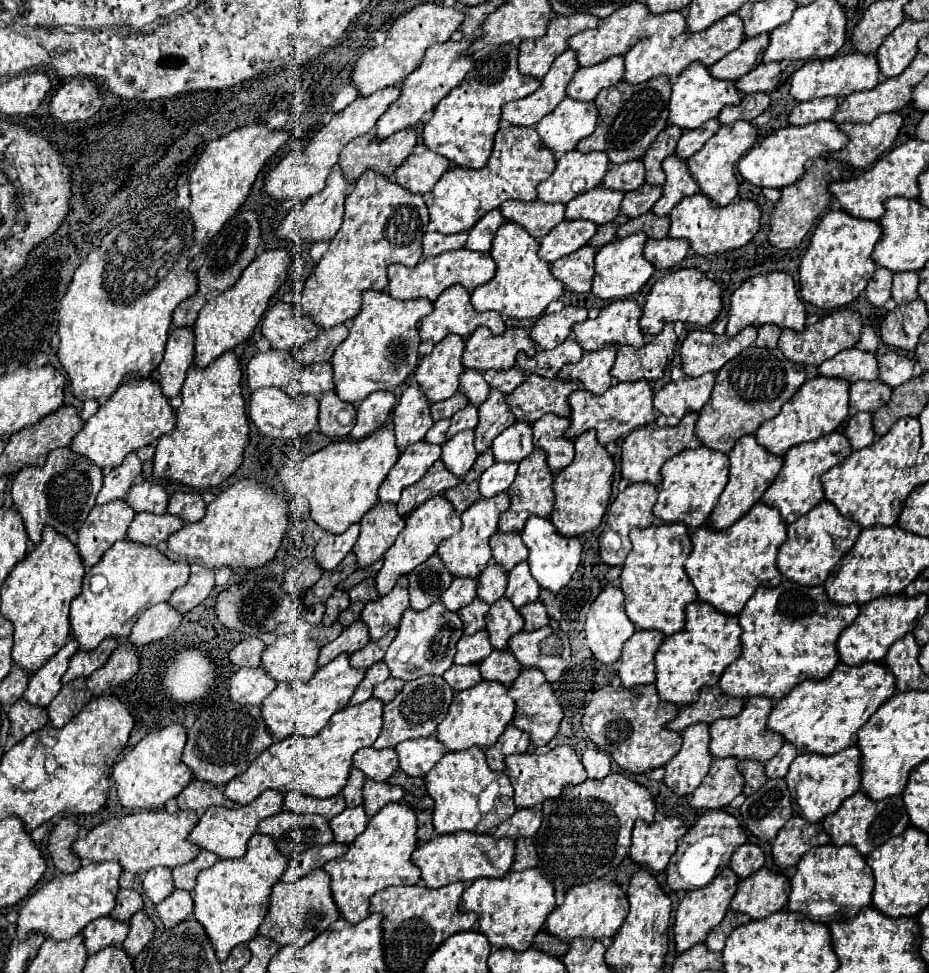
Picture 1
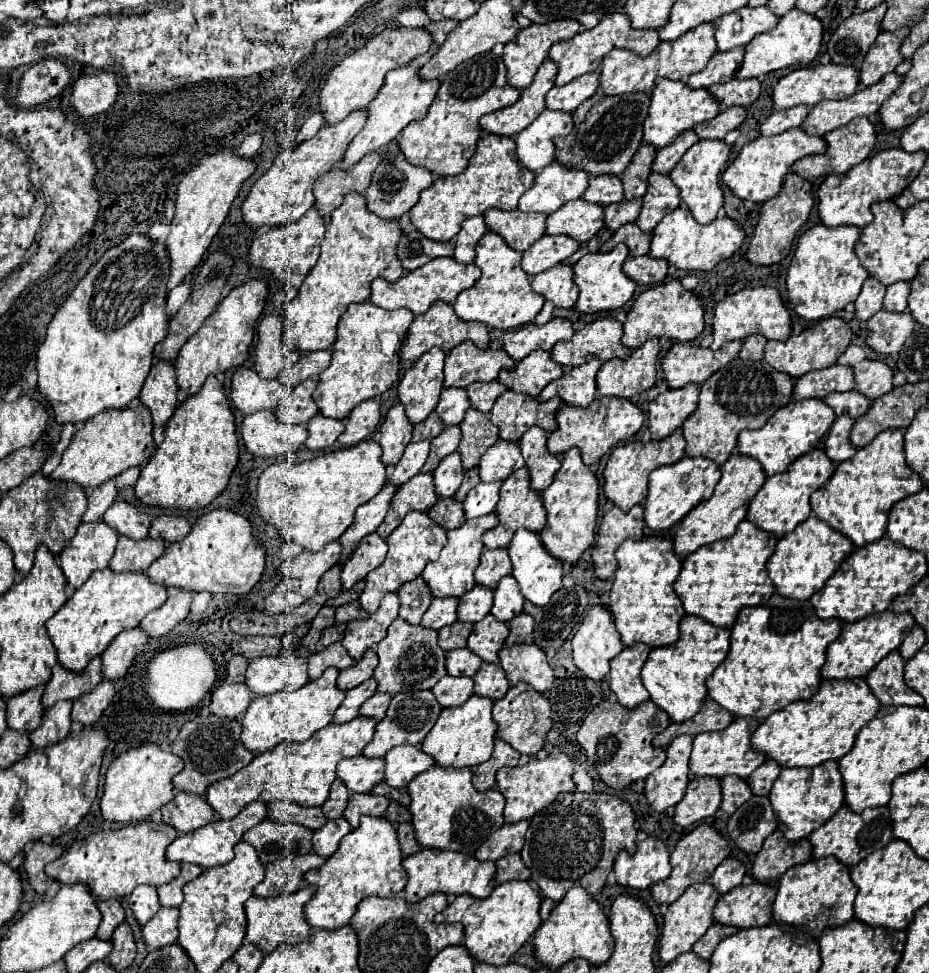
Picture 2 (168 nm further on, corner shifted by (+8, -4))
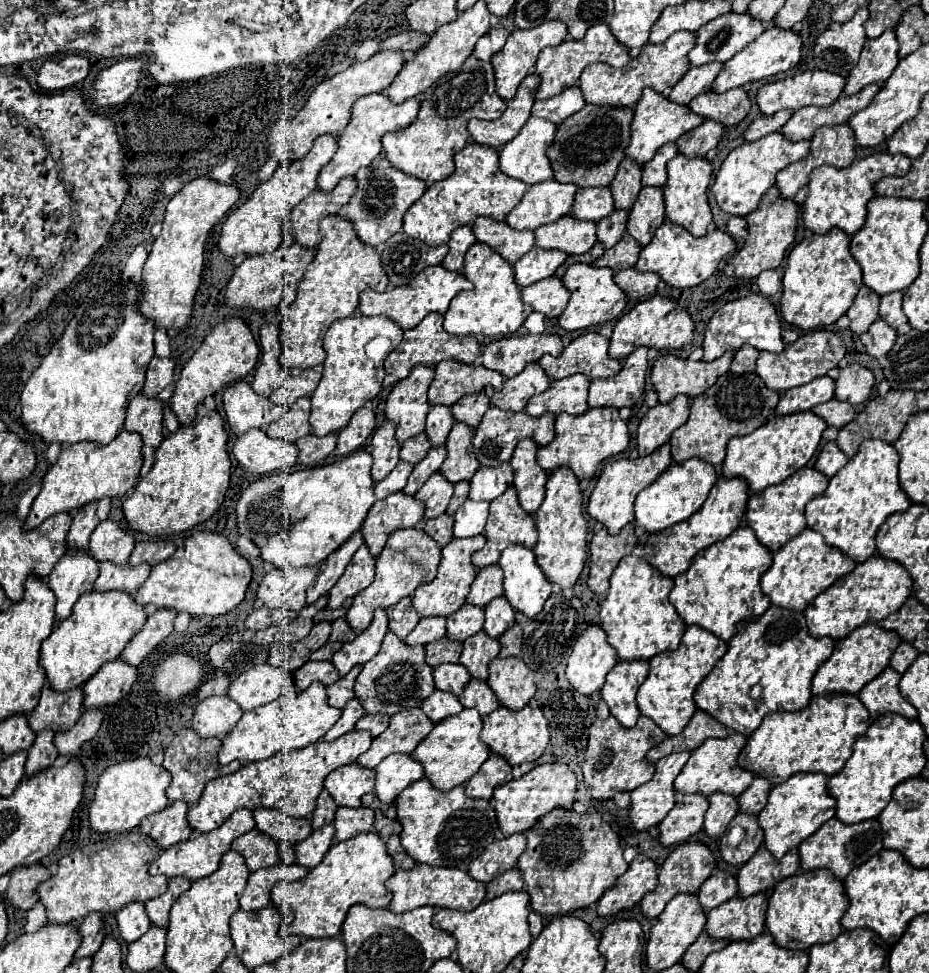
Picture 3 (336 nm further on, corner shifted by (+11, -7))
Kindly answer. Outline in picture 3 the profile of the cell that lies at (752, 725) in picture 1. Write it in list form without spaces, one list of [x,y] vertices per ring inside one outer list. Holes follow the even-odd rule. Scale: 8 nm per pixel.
[[[733,732],[727,738],[711,738],[707,742],[703,742],[689,758],[689,762],[683,766],[681,774],[675,778],[675,790],[679,792],[701,792],[705,796],[713,794],[713,792],[725,792],[731,796],[739,796],[755,778],[755,774],[751,774],[749,770],[743,770],[737,764],[737,756],[743,750],[743,746],[747,744],[747,736]]]

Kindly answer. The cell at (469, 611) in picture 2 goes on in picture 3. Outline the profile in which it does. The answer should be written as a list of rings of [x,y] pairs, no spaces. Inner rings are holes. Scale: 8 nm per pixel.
[[[463,604],[451,618],[447,618],[447,636],[453,640],[465,640],[483,628],[485,612],[479,606]]]

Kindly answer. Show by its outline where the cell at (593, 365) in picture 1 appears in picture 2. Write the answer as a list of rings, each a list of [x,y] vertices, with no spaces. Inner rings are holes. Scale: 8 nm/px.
[[[592,359],[584,365],[566,369],[558,381],[552,381],[542,389],[538,401],[560,397],[568,405],[588,407],[596,399],[596,373],[600,365],[602,363],[598,359]]]

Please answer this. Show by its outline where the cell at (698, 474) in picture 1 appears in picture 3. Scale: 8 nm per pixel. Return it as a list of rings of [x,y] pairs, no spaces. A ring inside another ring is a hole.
[[[691,458],[685,462],[673,462],[663,474],[657,476],[655,482],[651,482],[635,500],[635,524],[643,526],[647,532],[661,532],[677,522],[687,520],[699,506],[705,502],[707,492],[711,490],[713,482],[717,480],[715,468],[701,460]]]

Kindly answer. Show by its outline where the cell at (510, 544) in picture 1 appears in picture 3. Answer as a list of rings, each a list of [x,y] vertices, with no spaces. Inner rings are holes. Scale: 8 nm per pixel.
[[[497,564],[479,568],[475,582],[471,584],[471,592],[467,596],[469,604],[475,606],[485,606],[489,604],[493,598],[503,594],[503,570]]]

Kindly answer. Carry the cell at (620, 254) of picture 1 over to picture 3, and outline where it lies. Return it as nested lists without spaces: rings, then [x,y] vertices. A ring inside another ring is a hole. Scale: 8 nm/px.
[[[573,264],[567,268],[565,276],[561,278],[565,288],[571,292],[571,300],[565,308],[565,312],[559,316],[559,324],[565,330],[583,330],[601,322],[609,322],[617,318],[625,304],[627,296],[625,292],[613,282],[613,270],[611,268],[595,268],[589,264]]]

